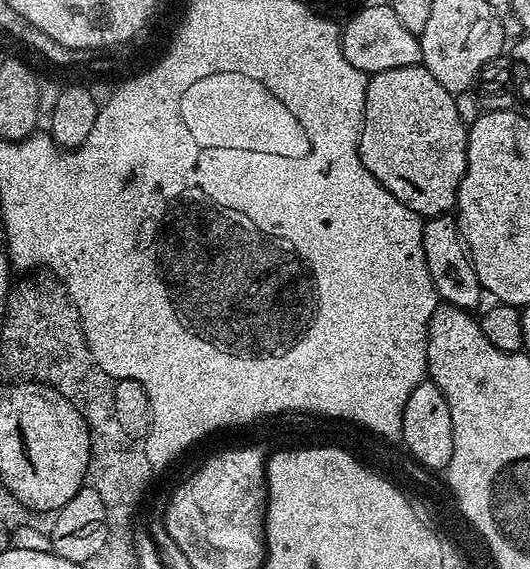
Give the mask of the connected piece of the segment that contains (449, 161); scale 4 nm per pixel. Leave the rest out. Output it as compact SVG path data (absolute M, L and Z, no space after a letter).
M425 66L388 68L388 72L369 75L358 141L360 160L383 187L404 204L404 208L416 212L419 218L438 218L442 214L450 214L457 207L460 180L466 171L467 129L468 123L460 120L460 112L456 112L454 95Z

